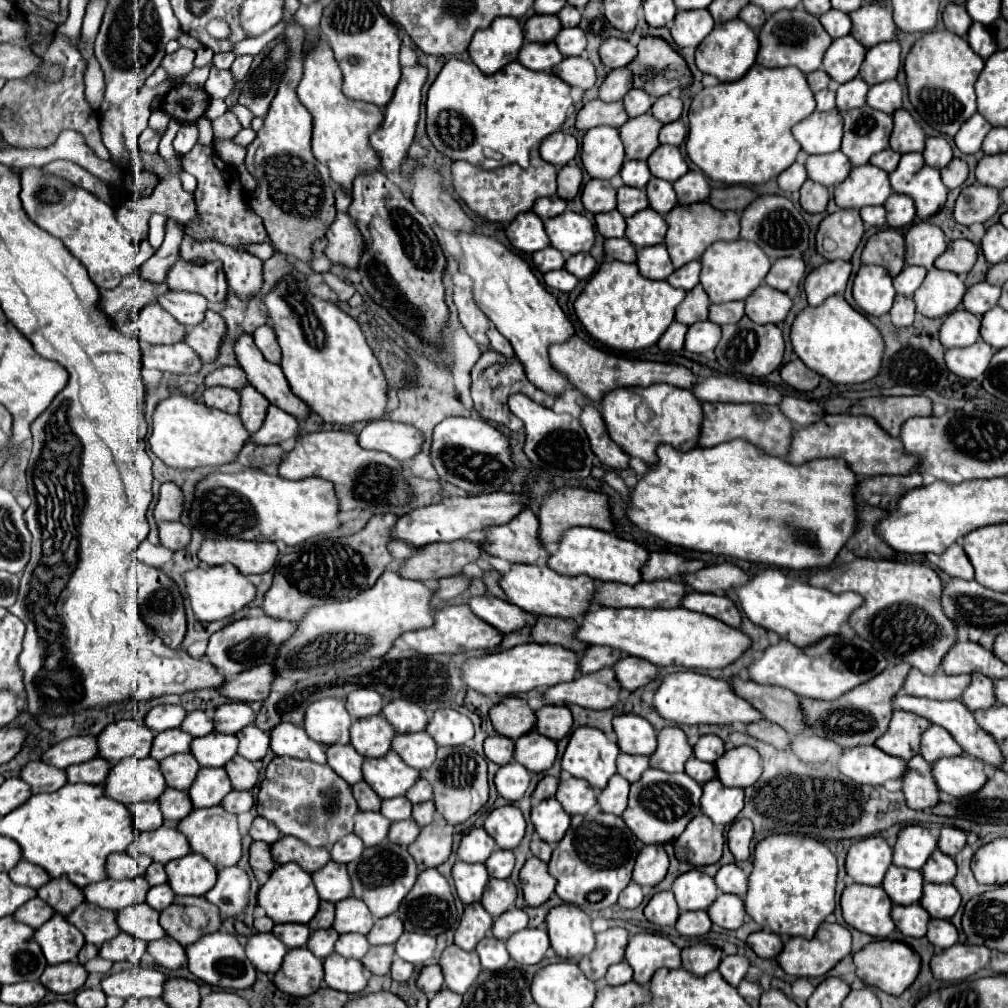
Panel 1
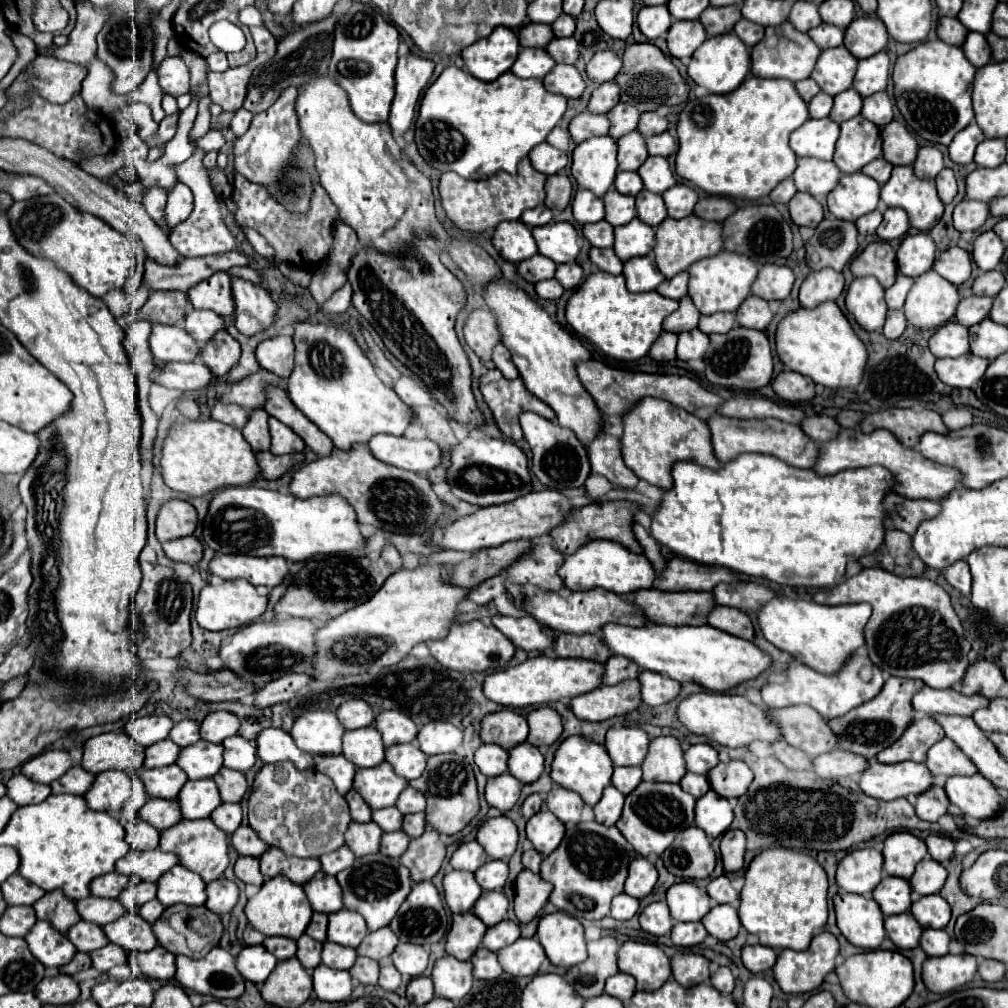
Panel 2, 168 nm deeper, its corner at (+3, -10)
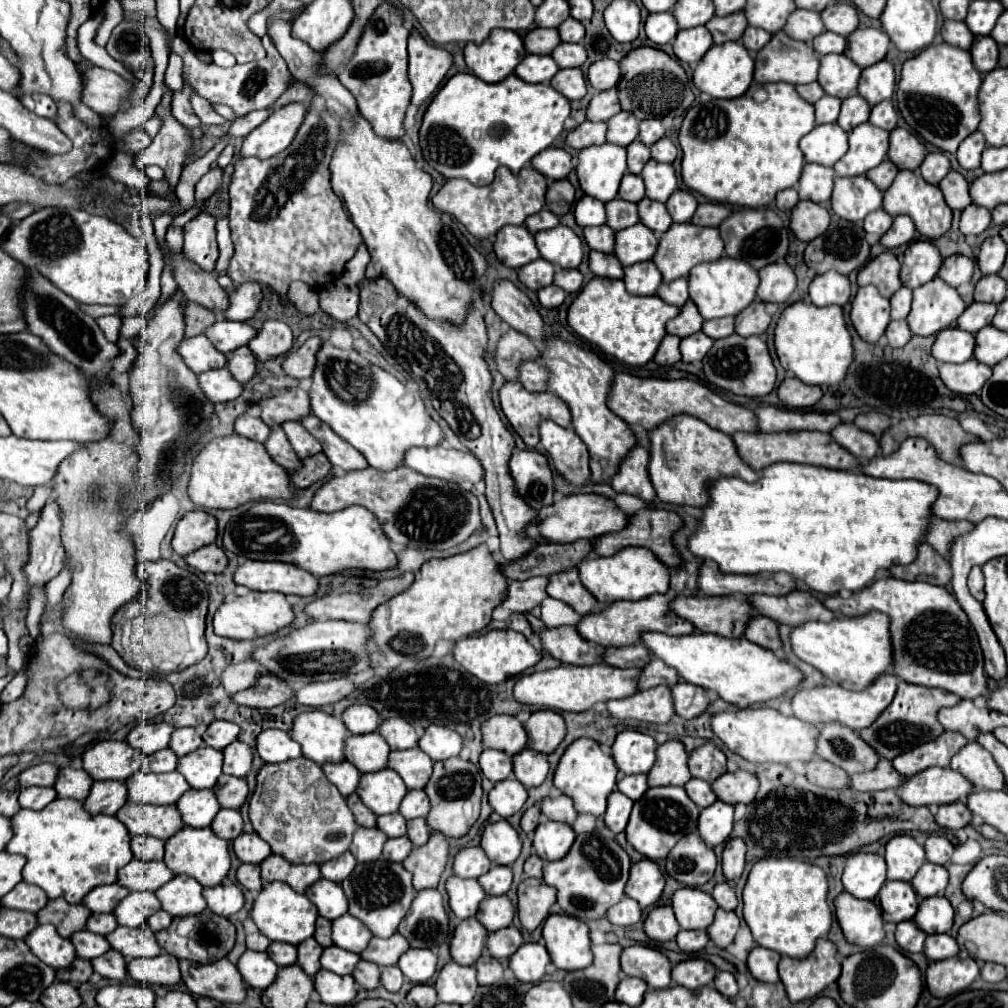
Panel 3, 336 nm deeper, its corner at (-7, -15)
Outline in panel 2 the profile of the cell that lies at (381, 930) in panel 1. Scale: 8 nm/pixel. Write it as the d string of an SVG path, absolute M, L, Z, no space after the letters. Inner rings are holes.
M384 926L376 932L370 932L364 938L364 942L360 942L360 946L356 948L356 954L358 956L368 956L372 960L382 960L384 956L392 954L396 944L398 944L396 934L392 934L392 930L388 926Z

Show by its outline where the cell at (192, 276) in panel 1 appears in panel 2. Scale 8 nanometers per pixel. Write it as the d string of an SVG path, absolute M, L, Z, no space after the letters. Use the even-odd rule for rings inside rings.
M216 272L208 280L202 280L192 290L188 290L188 298L198 310L212 310L220 316L234 314L232 278L228 272Z

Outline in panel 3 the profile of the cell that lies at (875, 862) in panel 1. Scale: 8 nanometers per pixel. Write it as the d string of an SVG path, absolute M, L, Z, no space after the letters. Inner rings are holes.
M854 853L846 859L844 889L858 899L874 899L886 881L886 861L876 853Z

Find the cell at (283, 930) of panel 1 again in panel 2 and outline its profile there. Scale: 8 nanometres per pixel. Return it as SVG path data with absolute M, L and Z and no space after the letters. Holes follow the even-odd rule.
M272 936L272 938L264 938L262 946L274 954L278 960L288 960L294 958L296 954L296 942L290 938L282 938L282 936Z

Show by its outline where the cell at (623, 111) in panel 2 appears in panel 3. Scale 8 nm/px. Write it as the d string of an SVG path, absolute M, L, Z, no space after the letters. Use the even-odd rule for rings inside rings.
M620 111L608 121L608 141L614 145L626 147L638 137L640 121L630 111Z

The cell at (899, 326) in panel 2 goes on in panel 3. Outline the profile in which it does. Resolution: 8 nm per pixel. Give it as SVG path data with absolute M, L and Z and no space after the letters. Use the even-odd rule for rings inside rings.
M892 321L886 329L886 337L888 337L888 343L892 347L904 347L910 339L912 339L912 331L908 327L906 321Z

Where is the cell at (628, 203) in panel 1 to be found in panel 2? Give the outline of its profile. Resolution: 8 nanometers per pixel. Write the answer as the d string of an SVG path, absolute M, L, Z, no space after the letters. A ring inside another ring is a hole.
M610 190L604 194L604 206L606 206L606 216L604 220L610 222L612 226L622 226L628 224L632 218L636 218L636 206L632 196L618 194L616 190Z

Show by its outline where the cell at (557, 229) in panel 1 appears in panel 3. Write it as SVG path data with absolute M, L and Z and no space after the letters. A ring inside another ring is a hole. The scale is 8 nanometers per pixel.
M558 225L548 231L538 231L534 235L538 243L538 251L542 259L550 261L552 265L576 269L584 257L582 239L566 225Z

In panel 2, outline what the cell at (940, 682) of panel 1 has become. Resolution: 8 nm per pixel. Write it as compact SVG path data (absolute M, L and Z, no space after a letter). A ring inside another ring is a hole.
M926 686L924 690L920 690L914 700L912 706L916 712L934 716L934 714L958 714L958 716L972 716L978 708L986 708L988 706L988 698L984 696L972 696L966 698L964 694L948 688L948 690L934 690L930 686Z

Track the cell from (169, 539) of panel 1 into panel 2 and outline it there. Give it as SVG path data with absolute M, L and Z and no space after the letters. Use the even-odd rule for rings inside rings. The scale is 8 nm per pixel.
M186 536L186 538L178 538L172 542L162 544L166 556L174 562L186 562L186 564L198 564L202 560L202 544L194 538L194 536Z

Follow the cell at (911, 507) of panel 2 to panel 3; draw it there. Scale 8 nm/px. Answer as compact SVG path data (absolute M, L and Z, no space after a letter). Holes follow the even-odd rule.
M930 515L930 525L924 535L924 541L930 543L930 547L934 547L940 555L946 557L950 541L956 535L968 533L970 529L972 529L970 521L946 521L946 519L938 519L938 517Z

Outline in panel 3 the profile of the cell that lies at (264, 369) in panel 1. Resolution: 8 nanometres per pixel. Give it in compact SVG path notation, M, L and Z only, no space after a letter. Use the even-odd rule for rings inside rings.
M306 415L302 419L298 419L298 423L302 427L306 427L306 431L310 431L310 435L314 435L322 447L324 447L324 455L330 459L330 463L342 471L354 471L354 469L364 469L368 467L366 459L362 453L358 453L350 443L346 443L344 439L340 439L326 423L322 423L318 417L314 415Z

